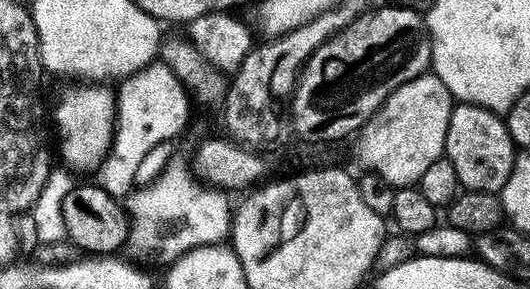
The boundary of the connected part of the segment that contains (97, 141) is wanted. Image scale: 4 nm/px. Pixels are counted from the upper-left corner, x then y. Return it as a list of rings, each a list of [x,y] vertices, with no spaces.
[[[80,85],[68,91],[60,99],[56,107],[56,131],[60,134],[60,155],[64,158],[63,166],[76,171],[95,172],[108,158],[112,150],[112,136],[116,134],[116,100],[113,88],[108,85]]]

